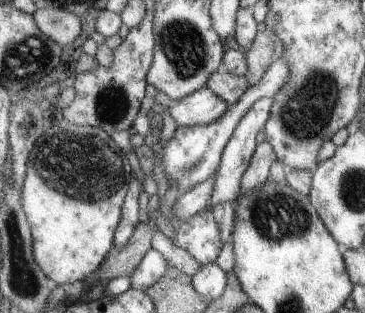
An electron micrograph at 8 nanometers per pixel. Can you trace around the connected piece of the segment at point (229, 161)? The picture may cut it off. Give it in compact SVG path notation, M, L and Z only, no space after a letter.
M265 96L264 98L258 99L245 118L238 123L237 128L233 131L233 138L229 140L229 144L225 148L224 155L221 159L221 167L217 170L216 181L214 181L214 191L212 191L212 195L210 195L210 201L208 201L206 209L212 211L218 203L234 203L237 199L243 172L249 167L252 155L257 147L256 136L263 130L264 125L268 122L269 110L273 105L273 97L274 96Z

